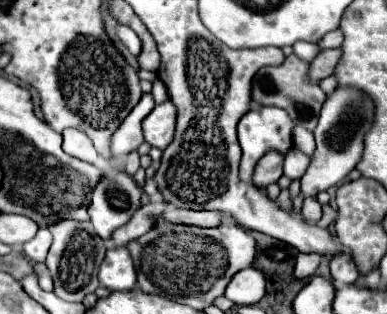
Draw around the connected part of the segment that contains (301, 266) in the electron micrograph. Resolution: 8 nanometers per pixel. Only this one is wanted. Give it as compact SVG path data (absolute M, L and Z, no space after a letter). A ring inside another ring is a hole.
M298 254L296 256L296 268L294 268L294 276L300 278L308 278L314 274L316 266L320 264L320 254Z

